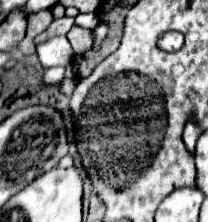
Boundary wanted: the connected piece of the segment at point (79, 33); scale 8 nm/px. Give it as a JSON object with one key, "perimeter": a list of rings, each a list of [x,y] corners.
{"perimeter":[[[73,26],[73,30],[67,32],[67,40],[71,42],[74,54],[81,54],[80,51],[84,50],[84,47],[88,43],[93,43],[93,31],[79,26]]]}

